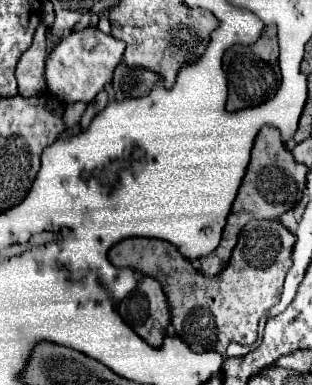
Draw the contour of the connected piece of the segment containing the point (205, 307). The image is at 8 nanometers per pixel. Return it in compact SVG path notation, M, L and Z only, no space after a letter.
M250 221L242 231L240 231L240 239L234 247L230 265L214 275L214 277L204 277L202 273L198 273L190 261L178 253L178 249L166 241L160 239L124 239L122 243L114 245L108 253L110 261L116 267L130 267L136 269L148 277L154 277L170 303L170 311L172 311L172 325L178 333L178 337L196 353L204 353L204 351L216 351L220 355L226 353L226 347L236 341L242 345L252 345L256 341L256 329L258 329L258 321L260 317L280 301L280 293L282 293L282 285L284 285L284 277L286 271L292 265L292 247L296 243L296 237L280 223L280 221Z

